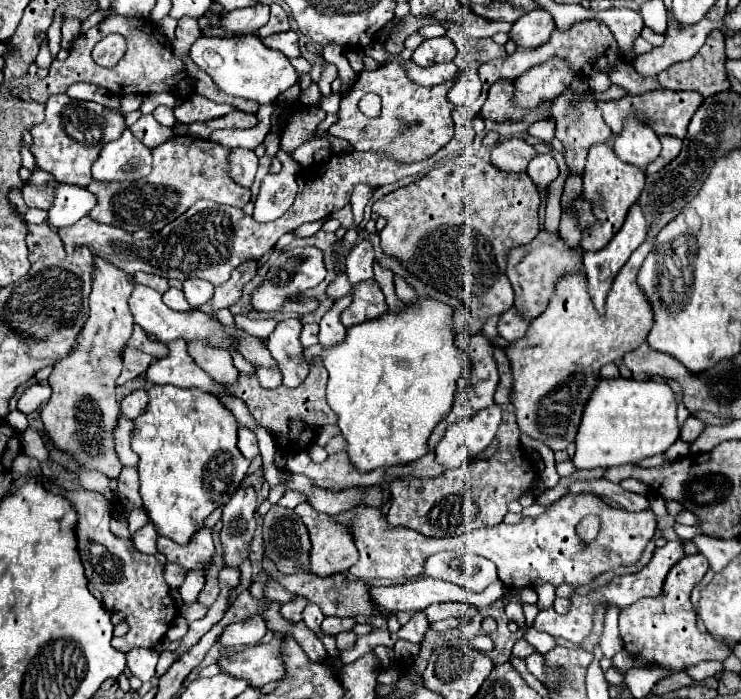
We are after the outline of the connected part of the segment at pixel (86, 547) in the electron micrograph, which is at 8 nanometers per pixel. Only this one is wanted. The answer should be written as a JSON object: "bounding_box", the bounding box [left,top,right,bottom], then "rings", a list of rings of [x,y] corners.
{"bounding_box":[46,482,178,652],"rings":[[[46,482],[48,492],[66,496],[74,510],[78,512],[78,524],[74,528],[78,540],[78,552],[86,570],[88,582],[102,592],[102,602],[110,612],[122,612],[130,624],[130,632],[122,638],[114,638],[112,646],[128,652],[132,648],[154,648],[164,640],[170,624],[178,616],[176,600],[170,596],[170,586],[164,582],[164,564],[160,564],[152,554],[142,554],[136,550],[130,538],[118,538],[110,532],[112,510],[110,502],[92,490],[68,492],[54,482]]]}

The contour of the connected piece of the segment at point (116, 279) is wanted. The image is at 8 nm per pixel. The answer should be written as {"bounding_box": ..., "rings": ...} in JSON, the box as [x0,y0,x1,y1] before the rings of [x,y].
{"bounding_box":[40,256,134,480],"rings":[[[94,256],[90,318],[80,332],[78,348],[68,358],[56,362],[54,372],[48,378],[52,396],[40,410],[44,428],[58,450],[72,456],[82,468],[98,470],[114,480],[124,468],[114,450],[114,432],[120,418],[116,378],[122,370],[120,354],[134,326],[132,312],[128,312],[132,290],[134,284],[130,274],[124,274],[124,270],[112,266],[112,262]]]}

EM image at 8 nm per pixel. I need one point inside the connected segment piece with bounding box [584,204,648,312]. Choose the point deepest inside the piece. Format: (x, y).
(602, 266)

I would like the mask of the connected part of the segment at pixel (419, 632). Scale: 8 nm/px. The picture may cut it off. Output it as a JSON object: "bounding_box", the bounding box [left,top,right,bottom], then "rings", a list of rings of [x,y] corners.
{"bounding_box":[398,612,428,644],"rings":[[[418,612],[416,616],[412,616],[412,620],[400,628],[398,636],[404,640],[410,640],[414,644],[420,644],[424,640],[424,632],[428,628],[428,620],[424,618],[424,612]]]}

